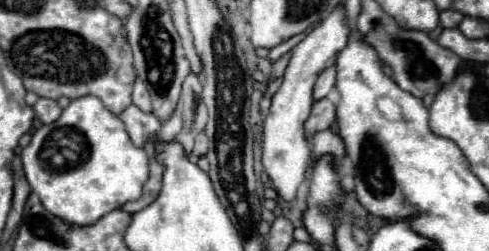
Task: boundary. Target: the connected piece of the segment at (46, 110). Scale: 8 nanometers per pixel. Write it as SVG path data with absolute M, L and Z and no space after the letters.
M40 97L38 103L34 105L34 113L36 113L36 117L38 117L42 123L54 123L54 121L60 117L62 109L58 107L56 101L46 99L46 97Z

